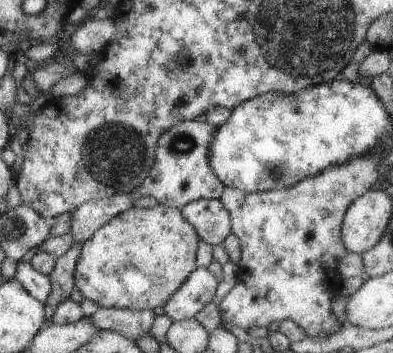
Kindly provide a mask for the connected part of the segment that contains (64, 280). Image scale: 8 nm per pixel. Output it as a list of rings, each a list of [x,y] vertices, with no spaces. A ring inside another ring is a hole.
[[[73,242],[66,253],[55,258],[53,269],[48,275],[51,291],[49,291],[44,303],[45,321],[43,321],[43,327],[52,324],[51,316],[55,313],[55,307],[61,301],[69,298],[69,293],[73,291],[73,271],[79,249],[81,249],[81,243]]]

